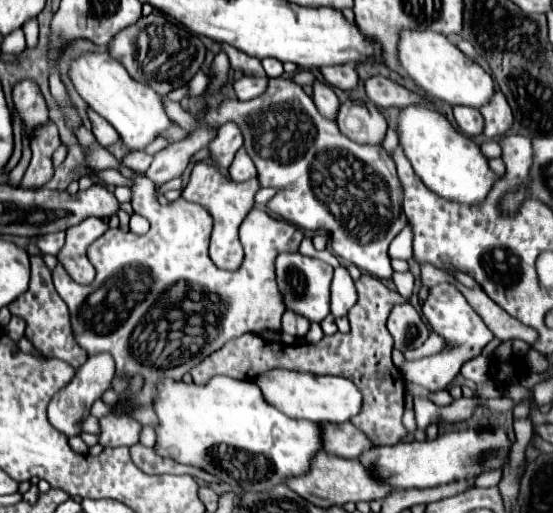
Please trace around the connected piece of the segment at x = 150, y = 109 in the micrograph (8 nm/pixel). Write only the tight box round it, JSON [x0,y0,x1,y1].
[68,53,170,151]

